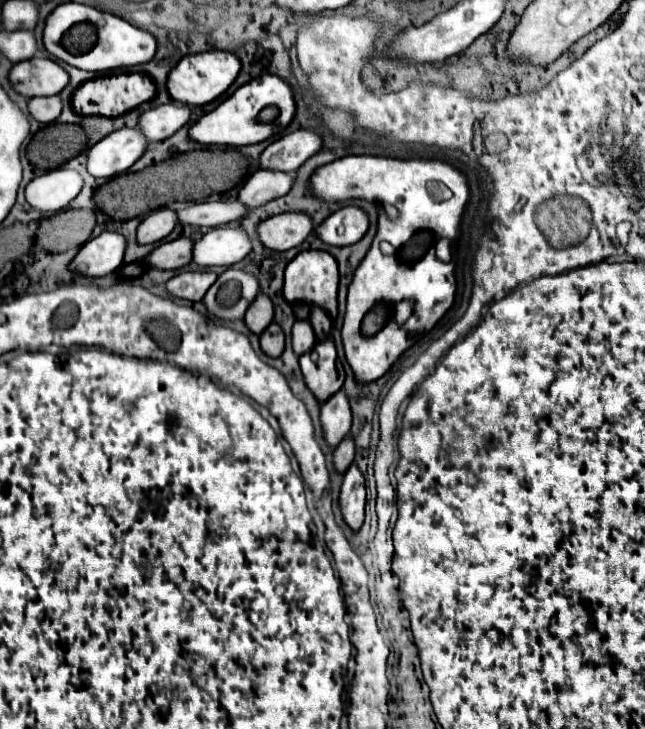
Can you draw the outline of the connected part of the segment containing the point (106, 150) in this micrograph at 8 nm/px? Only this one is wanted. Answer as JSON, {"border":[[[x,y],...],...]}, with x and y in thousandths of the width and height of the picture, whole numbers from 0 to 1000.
{"border":[[[216,174],[175,180],[135,204],[135,235],[160,246],[188,240],[222,213],[228,196]]]}

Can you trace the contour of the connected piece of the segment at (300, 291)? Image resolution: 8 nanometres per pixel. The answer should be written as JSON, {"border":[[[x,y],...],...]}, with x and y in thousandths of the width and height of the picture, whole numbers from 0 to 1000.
{"border":[[[467,344],[442,369],[439,407],[451,418],[454,413],[476,413],[476,418],[495,418],[513,435],[522,435],[522,391],[526,391],[522,358],[507,344]]]}

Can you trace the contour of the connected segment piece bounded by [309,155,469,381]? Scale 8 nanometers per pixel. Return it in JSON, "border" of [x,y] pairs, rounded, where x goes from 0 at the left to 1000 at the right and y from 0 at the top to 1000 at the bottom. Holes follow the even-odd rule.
{"border":[[[544,213],[491,229],[479,243],[479,262],[485,270],[507,278],[522,278],[535,273],[566,273],[588,281],[612,281],[622,292],[612,303],[606,303],[597,292],[588,292],[584,322],[578,328],[578,336],[557,361],[541,391],[538,429],[529,451],[535,490],[550,517],[557,517],[557,523],[581,523],[603,509],[603,503],[619,492],[625,481],[631,481],[662,454],[668,454],[705,413],[705,364],[687,361],[674,353],[674,333],[681,328],[705,328],[712,322],[715,292],[727,273],[721,240],[687,221],[622,221],[575,213]],[[674,251],[687,251],[690,257],[696,257],[702,265],[699,273],[674,276],[674,270],[668,267],[668,254]],[[588,331],[603,331],[616,342],[631,336],[631,358],[625,361],[616,350],[591,350]],[[625,410],[643,413],[643,429],[625,449],[619,449],[616,443],[600,443],[594,454],[588,454],[575,465],[566,465],[557,457],[560,438],[575,421],[581,421],[591,413]]]}

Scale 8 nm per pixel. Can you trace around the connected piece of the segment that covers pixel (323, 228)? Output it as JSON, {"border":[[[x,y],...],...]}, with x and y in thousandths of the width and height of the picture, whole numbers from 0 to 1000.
{"border":[[[532,284],[519,292],[513,292],[498,309],[488,311],[491,325],[519,339],[535,339],[553,333],[572,311],[569,295],[557,284]]]}

